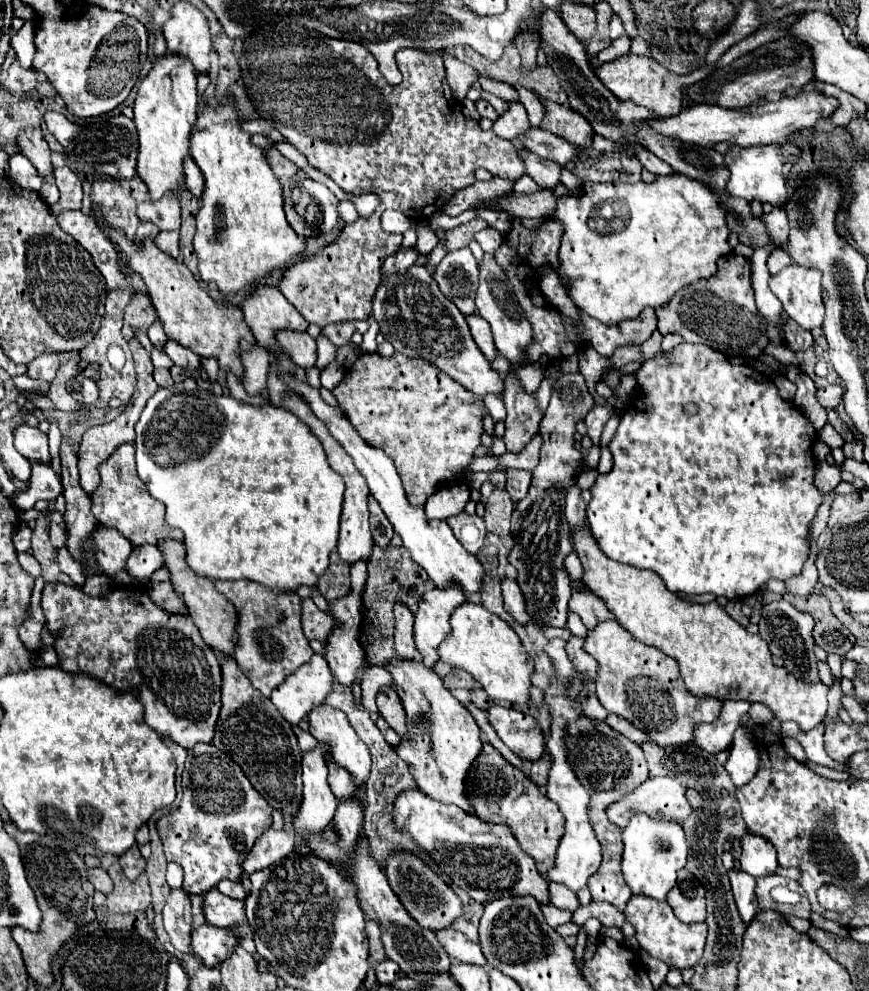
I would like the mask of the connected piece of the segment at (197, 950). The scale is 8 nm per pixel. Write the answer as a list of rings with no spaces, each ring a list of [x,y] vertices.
[[[210,924],[192,930],[192,950],[206,966],[218,966],[220,962],[224,962],[228,954],[232,954],[238,946],[238,940],[238,928],[236,936],[234,930],[218,930]]]

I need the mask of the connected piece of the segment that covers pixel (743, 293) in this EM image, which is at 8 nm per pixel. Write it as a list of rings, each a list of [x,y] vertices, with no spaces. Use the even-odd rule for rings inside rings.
[[[728,254],[720,260],[720,270],[706,278],[692,282],[678,290],[670,304],[656,308],[660,334],[680,334],[686,342],[706,344],[728,356],[760,356],[770,344],[766,326],[762,332],[762,318],[754,304],[754,290],[750,286],[750,262],[744,256]]]

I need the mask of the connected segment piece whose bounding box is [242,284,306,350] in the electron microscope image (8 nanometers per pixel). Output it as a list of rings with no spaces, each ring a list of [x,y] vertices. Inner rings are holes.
[[[258,284],[242,302],[242,312],[248,326],[252,328],[256,342],[262,348],[280,350],[280,344],[274,340],[274,332],[280,328],[288,330],[306,330],[306,320],[302,314],[284,298],[278,286]]]

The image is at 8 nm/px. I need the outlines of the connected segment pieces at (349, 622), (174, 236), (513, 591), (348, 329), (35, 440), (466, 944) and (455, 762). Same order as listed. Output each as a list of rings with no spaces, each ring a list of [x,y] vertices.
[[[358,561],[356,564],[353,564],[350,567],[350,577],[351,577],[351,592],[346,596],[346,598],[338,598],[334,602],[328,602],[328,614],[334,616],[336,624],[332,626],[328,638],[326,638],[326,646],[324,646],[324,658],[334,674],[334,678],[346,686],[352,686],[358,670],[364,666],[364,652],[362,652],[362,646],[358,642],[358,636],[360,634],[360,620],[362,620],[362,602],[358,594],[362,594],[366,580],[368,577],[367,574],[367,565],[364,561]]]
[[[162,230],[154,242],[160,250],[170,254],[172,258],[178,258],[178,230]]]
[[[510,578],[502,580],[502,598],[504,598],[504,608],[512,614],[514,620],[518,620],[520,624],[526,624],[530,620],[530,616],[524,608],[522,590],[518,588],[516,580],[510,580]]]
[[[348,320],[348,322],[324,326],[324,328],[322,328],[322,334],[324,334],[326,338],[330,338],[336,348],[342,348],[342,346],[350,344],[350,336],[352,336],[354,330],[356,330],[356,328],[354,328],[354,322]]]
[[[18,426],[14,432],[14,442],[20,454],[24,454],[30,464],[32,462],[44,462],[50,466],[52,456],[48,450],[48,436],[32,426]]]
[[[448,928],[448,930],[440,930],[436,934],[438,934],[440,944],[446,948],[448,956],[452,960],[468,962],[468,964],[478,964],[478,966],[486,966],[488,964],[484,954],[482,954],[482,950],[480,950],[480,944],[468,940],[462,932],[458,932],[454,928]]]
[[[392,658],[386,662],[386,670],[390,670],[390,676],[396,682],[394,688],[402,706],[406,712],[412,712],[412,732],[408,738],[402,738],[396,754],[410,766],[410,772],[424,794],[444,804],[456,804],[464,812],[474,814],[466,794],[466,778],[474,758],[478,758],[482,750],[482,742],[480,728],[472,714],[446,690],[442,678],[434,670],[426,670],[422,662]]]

